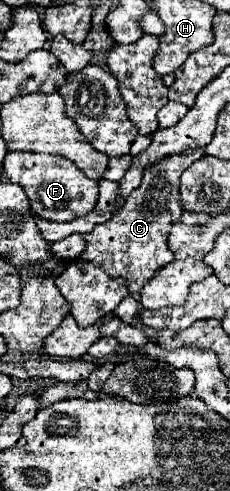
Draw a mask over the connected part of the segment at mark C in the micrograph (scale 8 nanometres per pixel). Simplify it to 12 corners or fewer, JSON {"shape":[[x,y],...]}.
{"shape":[[205,146],[145,168],[81,258],[139,294],[173,262],[179,178]]}

